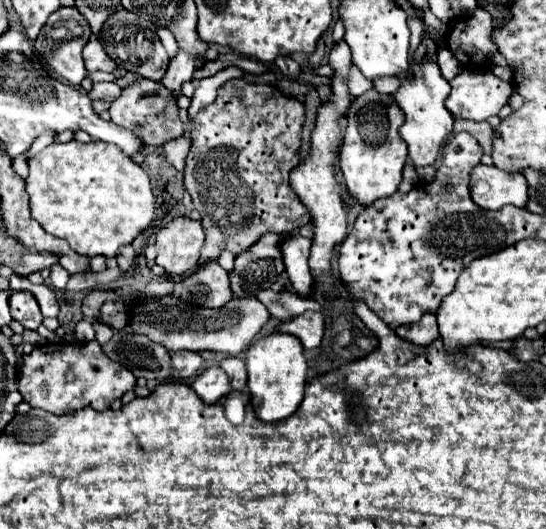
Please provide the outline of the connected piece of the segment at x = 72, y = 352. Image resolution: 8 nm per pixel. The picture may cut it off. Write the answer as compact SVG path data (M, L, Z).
M97 341L87 343L51 343L49 347L35 347L29 355L23 355L19 369L19 391L31 407L39 407L51 413L69 413L83 407L97 411L109 409L113 399L121 399L123 393L135 387L135 375L121 363L111 361Z

